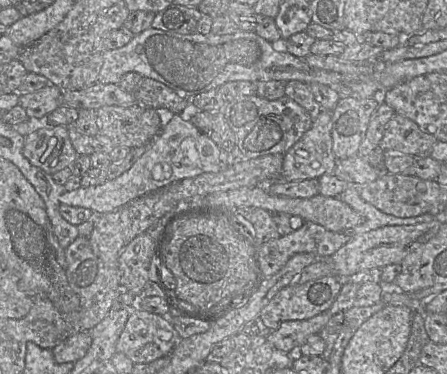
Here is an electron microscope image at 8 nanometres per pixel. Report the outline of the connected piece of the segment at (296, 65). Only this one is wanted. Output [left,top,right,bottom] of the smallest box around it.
[99,27,354,102]

